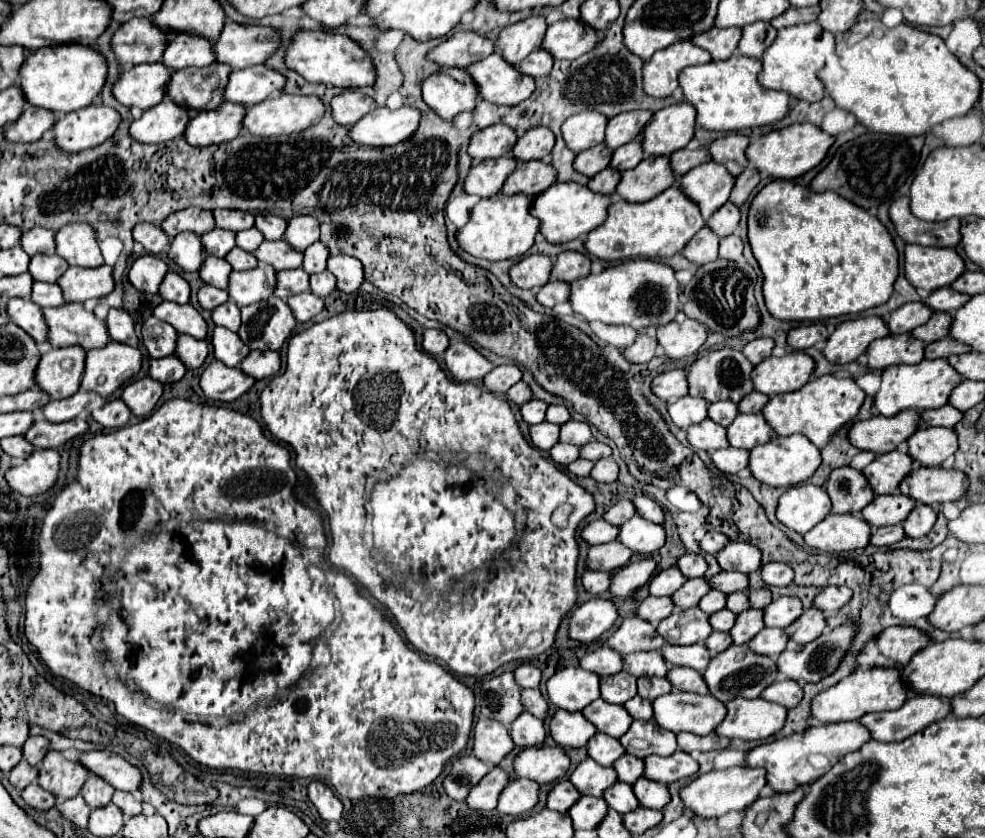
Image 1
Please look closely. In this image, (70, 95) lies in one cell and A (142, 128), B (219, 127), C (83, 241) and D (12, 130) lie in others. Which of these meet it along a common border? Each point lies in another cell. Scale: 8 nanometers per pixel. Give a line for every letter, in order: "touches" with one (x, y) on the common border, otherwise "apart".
A: apart
B: apart
C: apart
D: touches (41, 108)

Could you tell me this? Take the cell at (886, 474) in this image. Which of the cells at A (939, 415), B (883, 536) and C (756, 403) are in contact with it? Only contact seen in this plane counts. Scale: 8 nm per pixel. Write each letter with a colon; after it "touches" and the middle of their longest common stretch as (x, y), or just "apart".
A: apart
B: apart
C: apart

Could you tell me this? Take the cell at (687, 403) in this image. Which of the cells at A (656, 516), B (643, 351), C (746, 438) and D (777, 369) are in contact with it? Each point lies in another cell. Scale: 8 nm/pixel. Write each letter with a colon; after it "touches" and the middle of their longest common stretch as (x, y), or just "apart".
A: apart
B: apart
C: apart
D: apart

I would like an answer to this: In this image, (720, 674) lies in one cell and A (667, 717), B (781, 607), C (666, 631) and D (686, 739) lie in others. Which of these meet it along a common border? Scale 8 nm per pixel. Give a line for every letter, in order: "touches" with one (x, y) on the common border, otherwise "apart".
A: touches (715, 698)
B: apart
C: apart
D: apart

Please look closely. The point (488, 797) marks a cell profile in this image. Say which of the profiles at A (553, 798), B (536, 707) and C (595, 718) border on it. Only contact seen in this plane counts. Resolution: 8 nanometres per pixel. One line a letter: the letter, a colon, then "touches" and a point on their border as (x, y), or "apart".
A: apart
B: apart
C: apart

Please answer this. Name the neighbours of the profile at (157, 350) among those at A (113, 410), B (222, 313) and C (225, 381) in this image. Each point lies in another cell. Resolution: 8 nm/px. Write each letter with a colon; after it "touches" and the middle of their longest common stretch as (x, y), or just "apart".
A: apart
B: apart
C: apart

